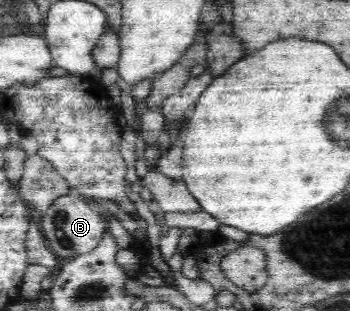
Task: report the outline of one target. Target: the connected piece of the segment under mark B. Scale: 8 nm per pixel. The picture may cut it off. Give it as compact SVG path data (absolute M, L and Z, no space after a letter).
M71 194L53 200L49 210L37 213L47 247L59 257L60 264L77 255L92 251L103 238L105 219L92 207L92 203Z

